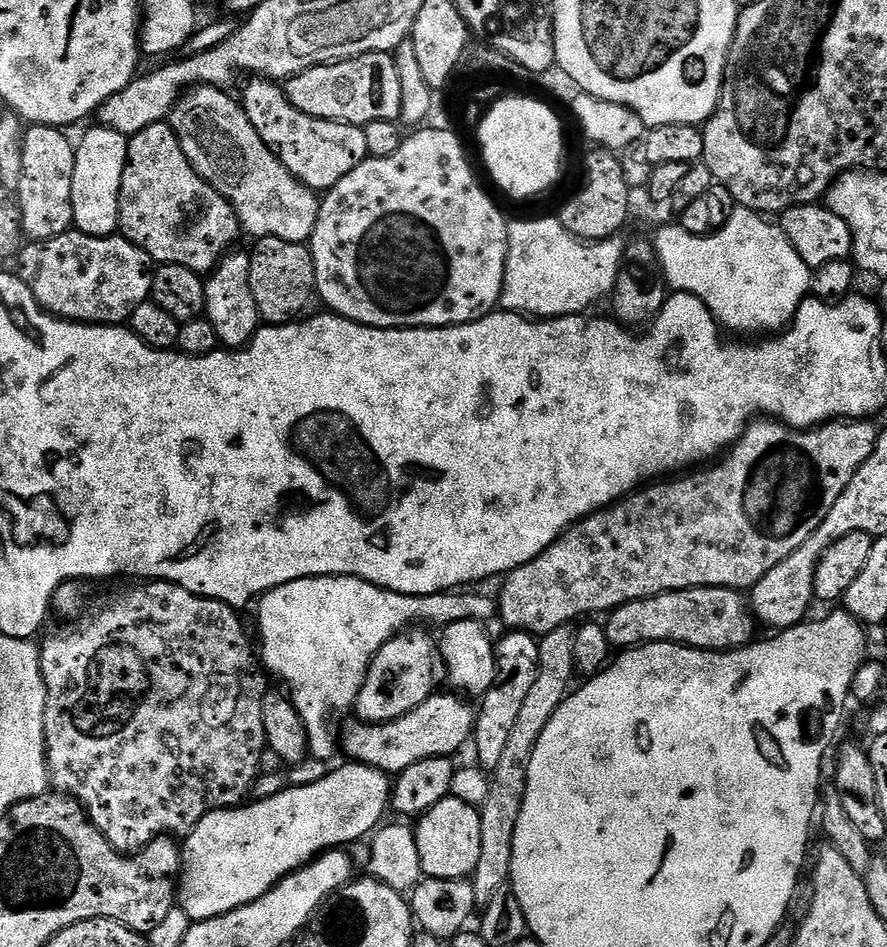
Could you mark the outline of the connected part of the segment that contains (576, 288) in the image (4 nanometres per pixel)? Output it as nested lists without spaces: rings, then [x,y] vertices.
[[[559,219],[552,220],[512,220],[508,226],[508,257],[506,258],[506,274],[504,275],[504,285],[500,295],[499,307],[505,312],[518,312],[529,318],[551,318],[553,316],[574,316],[587,313],[591,304],[596,304],[600,299],[611,297],[612,287],[622,275],[622,261],[626,256],[625,241],[620,238],[611,240],[597,240],[595,242],[585,242],[576,240],[560,224]]]

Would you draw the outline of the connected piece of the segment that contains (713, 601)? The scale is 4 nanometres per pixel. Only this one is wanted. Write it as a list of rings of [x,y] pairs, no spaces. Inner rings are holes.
[[[687,588],[677,592],[663,592],[654,598],[626,602],[607,613],[602,627],[609,645],[616,650],[631,650],[645,644],[683,644],[685,648],[702,648],[705,652],[730,652],[734,648],[745,648],[753,643],[757,635],[757,621],[754,619],[750,604],[734,588]]]

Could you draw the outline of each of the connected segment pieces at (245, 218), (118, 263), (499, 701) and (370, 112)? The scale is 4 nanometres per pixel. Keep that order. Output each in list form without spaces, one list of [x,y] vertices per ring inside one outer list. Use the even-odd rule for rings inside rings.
[[[198,87],[191,89],[181,96],[180,101],[174,106],[170,123],[178,142],[182,146],[182,154],[194,166],[194,170],[222,198],[234,206],[234,210],[240,219],[240,227],[245,233],[248,232],[252,238],[269,236],[270,238],[282,238],[282,242],[298,242],[308,244],[314,234],[314,226],[318,222],[318,210],[320,209],[321,197],[312,189],[307,188],[258,138],[258,130],[250,126],[250,118],[246,118],[243,103],[236,100],[223,88]]]
[[[77,230],[58,234],[58,238],[33,240],[25,243],[18,253],[20,269],[18,275],[43,306],[44,311],[62,320],[75,320],[77,324],[123,325],[152,295],[154,262],[146,250],[134,246],[125,236],[113,234],[106,237],[92,237]]]
[[[508,630],[505,636],[495,641],[496,680],[487,693],[482,696],[476,714],[476,727],[472,733],[471,743],[476,744],[475,763],[485,770],[493,770],[502,759],[506,742],[514,727],[514,718],[522,710],[530,694],[530,686],[534,686],[538,674],[538,650],[540,649],[537,637],[530,632]]]
[[[371,52],[340,60],[336,64],[319,64],[291,76],[283,85],[288,101],[302,114],[334,122],[365,125],[383,120],[400,120],[402,82],[398,78],[396,58],[390,52]]]

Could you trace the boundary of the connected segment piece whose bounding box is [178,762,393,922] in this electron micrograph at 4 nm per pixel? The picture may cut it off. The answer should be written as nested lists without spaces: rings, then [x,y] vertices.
[[[344,762],[341,768],[336,768],[333,772],[326,773],[321,780],[312,780],[309,784],[298,785],[297,788],[289,786],[284,791],[276,793],[273,797],[268,797],[265,800],[252,800],[234,808],[215,808],[213,812],[207,812],[182,840],[182,871],[178,885],[179,908],[189,916],[192,922],[199,922],[201,920],[209,920],[215,916],[221,916],[227,912],[233,912],[250,902],[260,900],[262,894],[269,892],[278,881],[286,878],[291,872],[296,872],[300,868],[303,868],[305,864],[309,864],[310,861],[316,859],[320,853],[329,850],[340,850],[345,846],[352,846],[357,842],[363,841],[369,834],[375,833],[385,819],[385,817],[383,818],[384,811],[386,813],[389,811],[392,789],[393,785],[390,783],[389,773],[379,772],[376,768],[371,768],[365,764]]]

